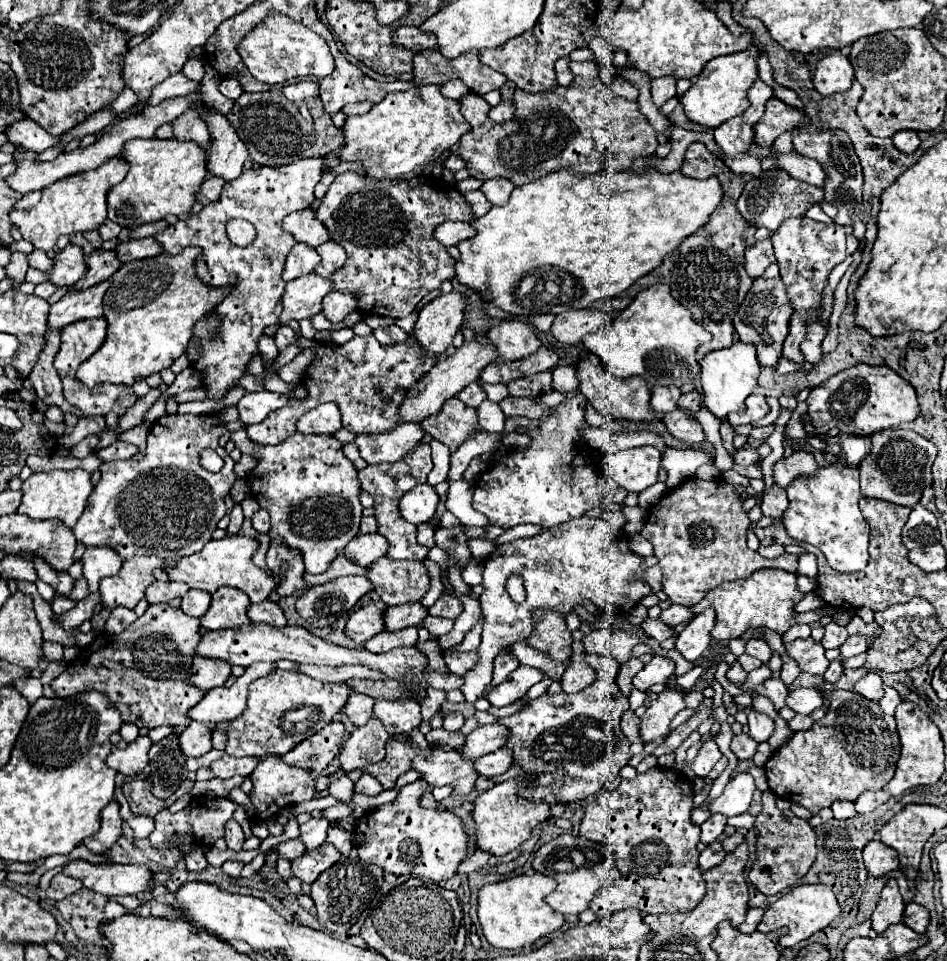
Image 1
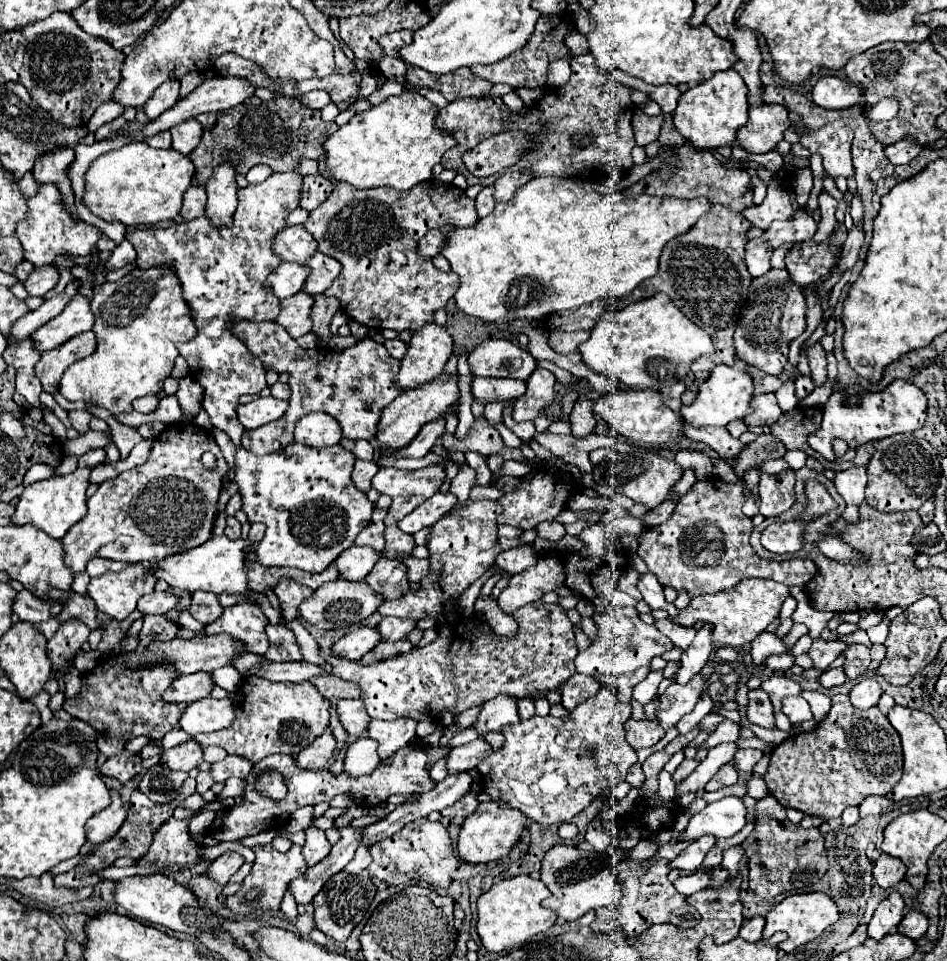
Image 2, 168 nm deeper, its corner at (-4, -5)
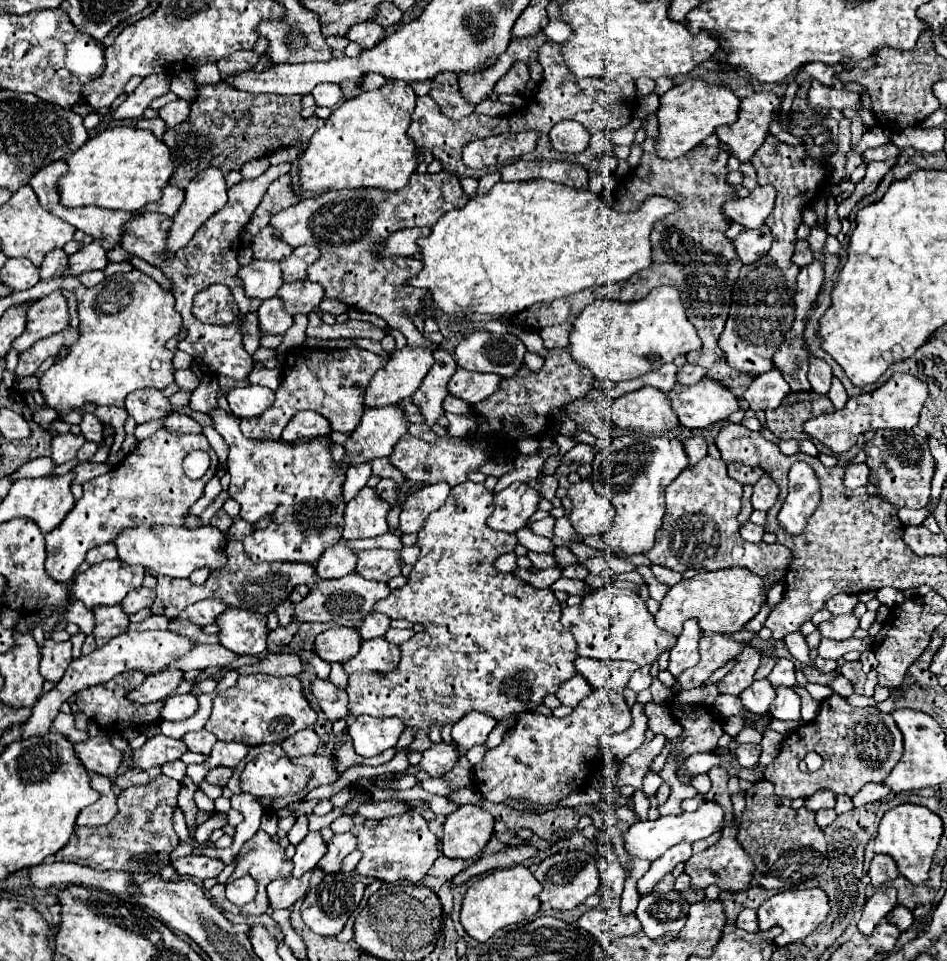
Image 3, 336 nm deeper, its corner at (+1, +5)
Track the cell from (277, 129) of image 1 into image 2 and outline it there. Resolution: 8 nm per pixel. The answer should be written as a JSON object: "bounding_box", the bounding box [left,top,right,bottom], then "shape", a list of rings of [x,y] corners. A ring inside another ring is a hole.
{"bounding_box":[189,97,339,185],"shape":[[[249,97],[241,105],[233,109],[219,111],[217,123],[213,131],[203,133],[201,145],[189,155],[197,169],[199,185],[205,185],[211,169],[223,161],[227,161],[227,151],[239,151],[241,163],[235,165],[237,173],[247,173],[251,167],[263,163],[269,165],[273,171],[295,171],[303,159],[321,159],[325,157],[323,143],[331,133],[339,127],[331,121],[321,119],[321,111],[303,107],[293,97],[277,97],[273,101],[261,101],[257,97]]]}

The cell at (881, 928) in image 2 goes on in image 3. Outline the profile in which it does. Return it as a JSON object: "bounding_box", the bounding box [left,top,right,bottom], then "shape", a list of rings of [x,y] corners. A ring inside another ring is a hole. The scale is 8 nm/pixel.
{"bounding_box":[858,887,896,935],"shape":[[[882,887],[878,889],[864,905],[862,917],[858,921],[858,931],[862,935],[870,935],[874,927],[896,907],[896,889],[894,887]]]}

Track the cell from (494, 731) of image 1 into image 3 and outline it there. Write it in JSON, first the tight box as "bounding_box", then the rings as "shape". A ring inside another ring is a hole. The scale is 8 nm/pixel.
{"bounding_box":[418,743,458,777],"shape":[[[438,743],[422,753],[418,769],[428,773],[430,777],[444,777],[456,765],[456,761],[458,761],[456,747],[452,743]]]}

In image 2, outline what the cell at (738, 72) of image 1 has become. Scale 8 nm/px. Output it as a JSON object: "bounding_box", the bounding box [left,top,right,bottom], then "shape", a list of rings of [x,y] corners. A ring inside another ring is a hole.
{"bounding_box":[673,69,747,157],"shape":[[[735,69],[717,71],[711,79],[693,85],[679,97],[677,109],[673,113],[673,123],[677,131],[689,139],[697,149],[713,149],[721,145],[733,147],[733,157],[747,157],[747,153],[737,145],[737,131],[747,123],[747,85]]]}

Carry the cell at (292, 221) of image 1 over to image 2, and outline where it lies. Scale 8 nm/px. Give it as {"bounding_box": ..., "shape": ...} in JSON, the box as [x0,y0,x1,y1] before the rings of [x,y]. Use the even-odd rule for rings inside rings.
{"bounding_box":[273,225,317,263],"shape":[[[291,225],[275,237],[273,251],[281,255],[283,261],[307,263],[317,251],[317,241],[313,241],[313,235],[303,229],[303,225]]]}

